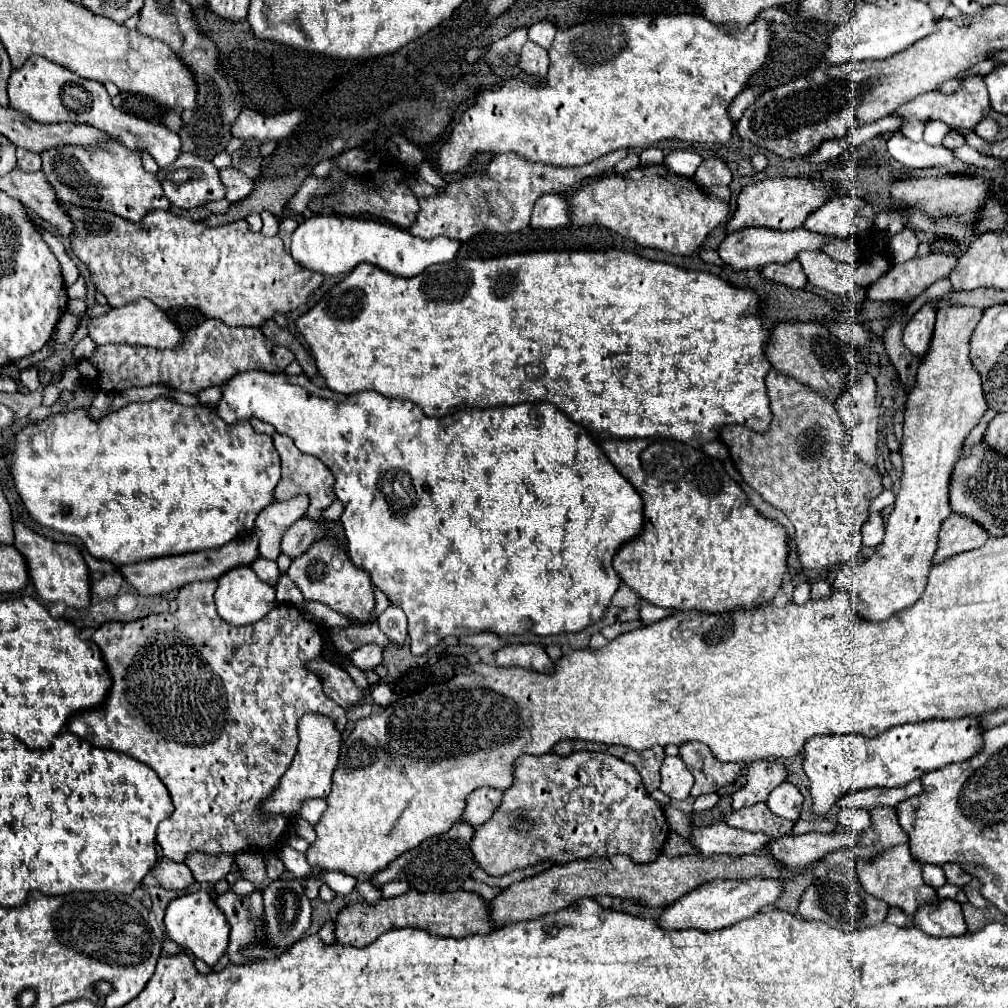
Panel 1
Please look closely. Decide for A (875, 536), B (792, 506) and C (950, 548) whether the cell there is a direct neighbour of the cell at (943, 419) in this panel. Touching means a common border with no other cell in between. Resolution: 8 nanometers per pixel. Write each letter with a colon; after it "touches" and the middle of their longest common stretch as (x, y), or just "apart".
A: touches (884, 528)
B: touches (845, 563)
C: touches (938, 538)

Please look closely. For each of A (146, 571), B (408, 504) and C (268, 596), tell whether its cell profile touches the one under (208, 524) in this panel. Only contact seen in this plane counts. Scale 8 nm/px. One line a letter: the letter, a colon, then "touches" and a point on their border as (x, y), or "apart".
A: touches (185, 552)
B: touches (230, 423)
C: apart

